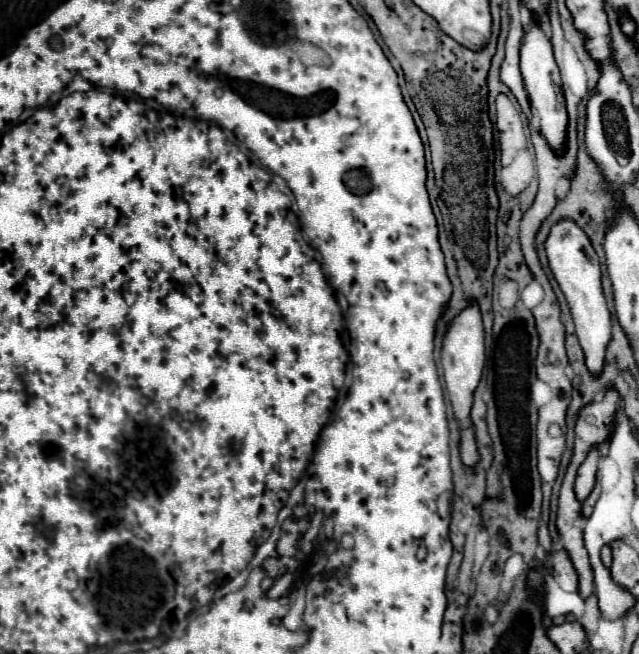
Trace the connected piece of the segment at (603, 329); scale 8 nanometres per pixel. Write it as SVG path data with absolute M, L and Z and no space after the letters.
M563 218L551 226L551 232L545 240L545 252L547 252L549 268L571 308L573 322L577 328L577 338L585 352L587 368L593 374L599 374L603 370L605 346L611 340L611 314L601 290L601 270L599 270L597 252L593 250L593 244L587 238L587 234L569 218Z

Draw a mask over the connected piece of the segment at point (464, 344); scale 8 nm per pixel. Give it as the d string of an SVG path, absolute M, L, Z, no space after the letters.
M469 302L447 326L447 332L443 336L443 348L441 348L441 364L443 364L443 374L449 390L449 398L455 410L455 418L459 420L461 426L461 458L467 466L475 464L479 460L477 448L475 448L475 436L471 432L471 420L469 420L469 410L471 410L471 400L473 392L481 380L483 366L485 366L485 346L483 346L485 330L483 330L483 320L477 302Z

